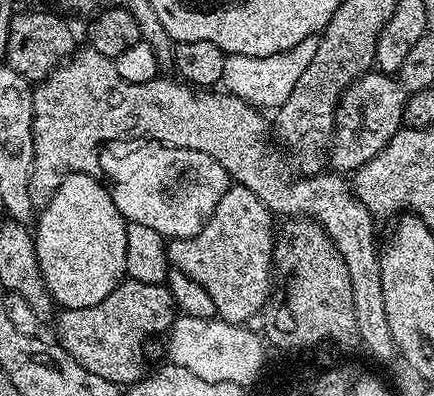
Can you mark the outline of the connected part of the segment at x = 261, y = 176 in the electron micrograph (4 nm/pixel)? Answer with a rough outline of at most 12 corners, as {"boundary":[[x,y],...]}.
{"boundary":[[78,49],[33,86],[31,204],[125,139],[203,152],[312,218],[357,337],[394,357],[375,219],[340,173],[289,175],[258,107]]}

